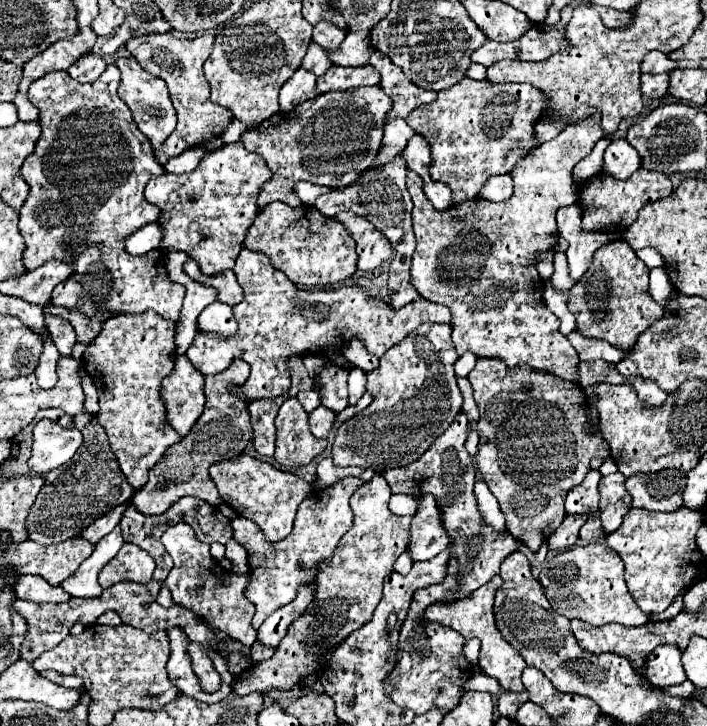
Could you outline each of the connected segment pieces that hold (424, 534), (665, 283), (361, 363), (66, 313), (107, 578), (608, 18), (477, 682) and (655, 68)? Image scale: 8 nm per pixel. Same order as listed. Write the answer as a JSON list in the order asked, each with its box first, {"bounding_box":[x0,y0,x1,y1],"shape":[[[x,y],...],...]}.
[{"bounding_box":[409,497,449,561],"shape":[[[421,497],[417,513],[411,521],[409,553],[411,561],[427,561],[449,547],[449,537],[441,533],[441,513],[433,505],[433,497]]]},{"bounding_box":[649,269,673,307],"shape":[[[651,269],[651,281],[649,281],[651,299],[655,303],[659,303],[661,307],[665,307],[671,293],[673,293],[673,285],[671,285],[665,269]]]},{"bounding_box":[343,339,379,371],"shape":[[[351,339],[351,341],[345,345],[343,357],[345,357],[349,363],[353,363],[355,367],[363,369],[363,371],[371,371],[371,369],[375,369],[375,367],[379,365],[379,359],[377,359],[373,353],[369,353],[369,351],[365,349],[363,341],[359,341],[359,339],[357,339],[357,341]]]},{"bounding_box":[47,304,113,345],"shape":[[[53,304],[49,305],[47,311],[65,321],[71,323],[71,327],[75,329],[77,333],[77,343],[81,345],[89,345],[101,331],[101,325],[113,317],[111,313],[97,313],[93,317],[87,317],[85,313],[81,313],[79,309],[65,309],[65,307],[57,307]]]},{"bounding_box":[99,543,157,591],"shape":[[[125,543],[117,557],[113,557],[99,573],[99,583],[103,589],[109,589],[121,581],[133,581],[143,583],[149,591],[153,591],[157,585],[157,581],[153,581],[153,571],[155,561],[149,557],[149,553],[141,551],[133,543]]]},{"bounding_box":[597,7,633,29],"shape":[[[597,7],[597,11],[601,13],[603,25],[609,27],[609,29],[627,27],[633,21],[633,15],[631,13],[621,13],[621,11],[615,11],[615,9],[609,9],[609,7]]]},{"bounding_box":[463,673,501,695],"shape":[[[479,673],[479,675],[473,675],[473,677],[465,683],[463,693],[467,693],[467,691],[485,691],[485,693],[495,695],[495,693],[499,693],[499,691],[501,691],[501,687],[499,687],[499,685],[497,685],[497,681],[493,681],[489,675]]]},{"bounding_box":[641,51,679,73],"shape":[[[651,51],[643,63],[641,63],[641,73],[671,73],[673,69],[677,69],[679,63],[677,61],[671,61],[665,53],[661,51]]]}]

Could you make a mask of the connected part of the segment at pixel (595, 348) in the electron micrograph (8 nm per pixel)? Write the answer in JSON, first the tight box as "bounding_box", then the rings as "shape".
{"bounding_box":[569,333,629,365],"shape":[[[571,333],[569,335],[571,345],[577,349],[579,359],[581,361],[595,361],[595,359],[603,359],[607,363],[617,365],[621,359],[625,359],[629,355],[629,351],[621,351],[615,349],[613,345],[609,345],[607,341],[593,341],[593,339],[585,339],[579,333]]]}

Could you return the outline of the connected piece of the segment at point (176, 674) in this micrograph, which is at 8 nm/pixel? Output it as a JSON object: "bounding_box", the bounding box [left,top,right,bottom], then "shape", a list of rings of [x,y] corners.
{"bounding_box":[167,627,231,703],"shape":[[[173,627],[173,629],[167,631],[167,637],[169,637],[169,643],[171,643],[171,657],[169,657],[169,663],[167,663],[167,675],[173,681],[173,685],[177,685],[179,693],[193,697],[195,701],[203,701],[203,703],[219,703],[219,701],[223,701],[225,697],[231,695],[231,673],[225,665],[225,659],[217,651],[211,651],[209,659],[213,661],[215,671],[221,675],[223,685],[217,693],[207,695],[201,689],[197,689],[197,677],[191,669],[191,661],[189,661],[189,655],[187,655],[187,635],[183,633],[183,629]]]}

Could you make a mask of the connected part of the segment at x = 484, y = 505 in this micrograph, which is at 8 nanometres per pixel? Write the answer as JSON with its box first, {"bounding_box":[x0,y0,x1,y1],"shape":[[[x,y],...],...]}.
{"bounding_box":[475,479,505,531],"shape":[[[477,479],[475,481],[475,495],[477,495],[477,501],[479,501],[479,511],[481,515],[485,517],[485,523],[487,525],[493,525],[495,529],[503,531],[505,527],[505,519],[501,515],[501,509],[497,505],[497,499],[493,497],[493,493],[489,491],[489,487],[485,485],[483,479]]]}

